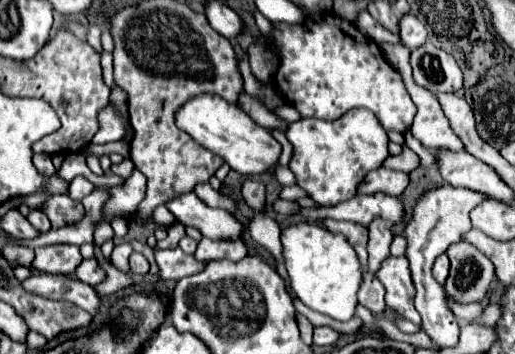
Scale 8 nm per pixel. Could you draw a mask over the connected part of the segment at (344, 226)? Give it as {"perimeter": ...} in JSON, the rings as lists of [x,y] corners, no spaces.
{"perimeter":[[[325,219],[323,227],[327,231],[331,231],[331,233],[343,235],[349,241],[349,245],[357,251],[361,265],[367,267],[367,249],[365,249],[365,245],[367,245],[367,229],[365,227],[361,227],[357,223],[349,223],[349,221],[335,221],[335,219]]]}

